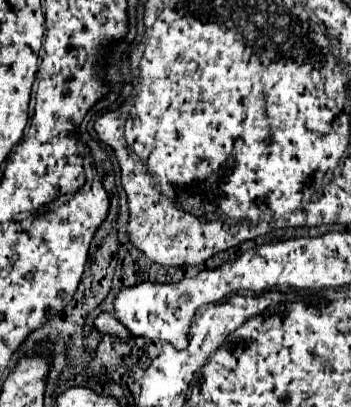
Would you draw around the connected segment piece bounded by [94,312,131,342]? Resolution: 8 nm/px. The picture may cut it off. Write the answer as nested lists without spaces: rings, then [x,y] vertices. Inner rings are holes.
[[[104,312],[98,315],[94,322],[96,330],[102,334],[110,334],[110,336],[119,338],[122,341],[128,341],[131,338],[130,331],[119,322],[113,314]]]

